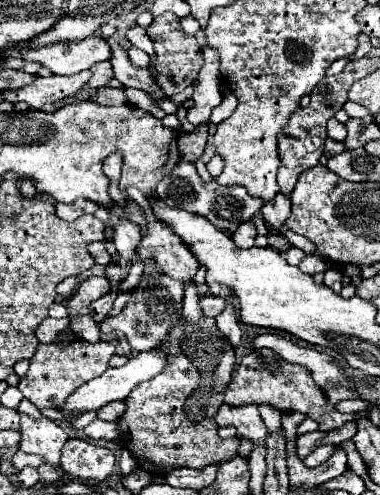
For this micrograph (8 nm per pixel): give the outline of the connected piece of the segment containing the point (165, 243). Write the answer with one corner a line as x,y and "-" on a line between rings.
128,188
128,196
136,200
148,220
148,234
142,238
142,246
136,248
140,260
154,260
162,274
168,278
192,282
200,268
198,260
166,224
156,220
146,196
138,188

